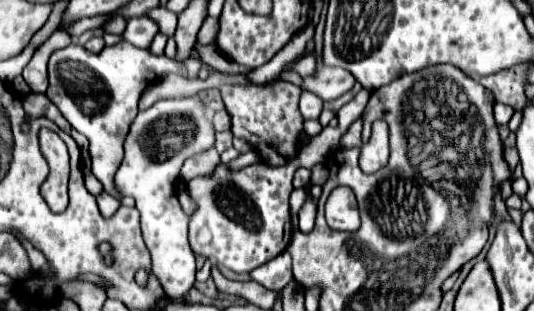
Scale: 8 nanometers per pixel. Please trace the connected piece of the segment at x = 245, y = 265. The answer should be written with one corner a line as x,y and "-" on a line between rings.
361,90
355,98
345,104
337,118
337,128
323,128
311,144
303,146
297,158
285,166
271,168
263,162
251,164
239,172
231,172
225,164
219,164
213,176
209,178
193,178
187,182
189,194
197,202
197,212
189,222
189,242
195,254
209,258
211,262
223,264
233,272
251,272
257,266
273,260
281,254
291,240
291,214
289,214
289,194
293,190
291,178
299,166
311,168
325,160
325,156
339,146
339,138
347,128
361,116
369,100
369,90

